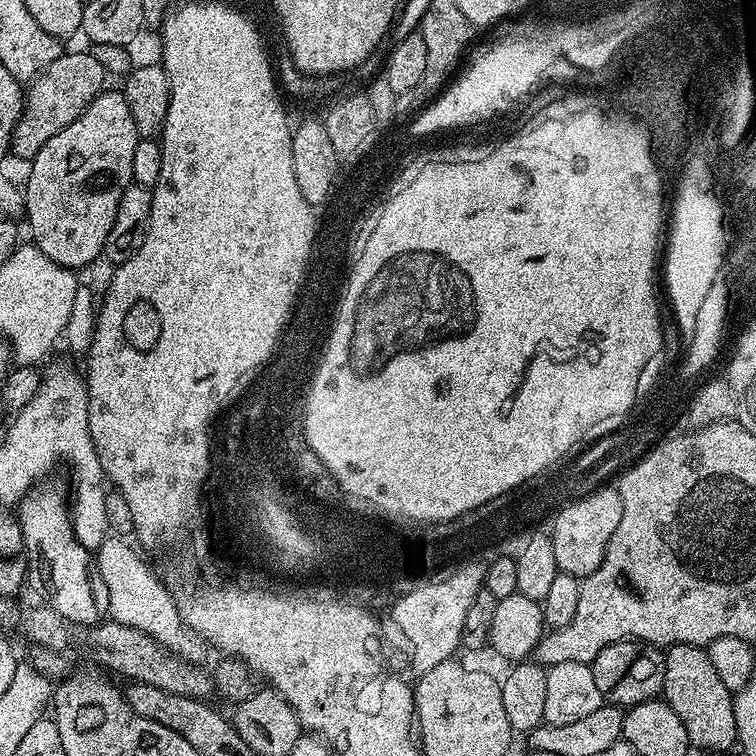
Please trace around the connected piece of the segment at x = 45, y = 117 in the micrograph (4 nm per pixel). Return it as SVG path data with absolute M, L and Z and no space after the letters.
M65 51L27 85L22 118L12 135L11 155L21 156L24 162L31 161L58 130L66 130L105 88L104 64L98 57L88 52Z

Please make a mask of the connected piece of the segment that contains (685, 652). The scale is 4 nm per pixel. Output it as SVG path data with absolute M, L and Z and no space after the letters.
M673 644L667 649L664 665L666 666L666 678L662 698L672 707L674 714L682 718L682 726L686 726L688 743L693 749L705 748L708 752L724 752L736 740L738 736L738 724L736 728L736 708L732 705L734 693L728 689L726 682L718 678L718 670L710 662L707 651L695 644Z

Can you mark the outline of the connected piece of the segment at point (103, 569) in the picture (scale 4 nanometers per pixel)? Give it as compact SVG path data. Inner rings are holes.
M110 534L96 551L97 568L108 589L109 619L146 634L188 664L203 665L206 651L204 640L186 626L169 587L158 580L144 562L145 557L133 548L115 534Z

